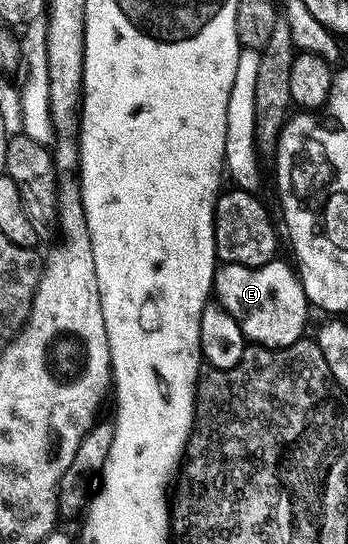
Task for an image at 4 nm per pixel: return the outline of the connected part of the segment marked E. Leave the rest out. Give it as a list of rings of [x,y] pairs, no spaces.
[[[274,258],[258,268],[221,264],[213,273],[213,292],[216,303],[220,304],[223,310],[227,310],[227,314],[231,314],[235,322],[239,322],[239,330],[250,345],[262,348],[286,348],[306,335],[305,319],[308,318],[309,312],[311,313],[311,305],[292,263],[284,264],[281,258]]]

